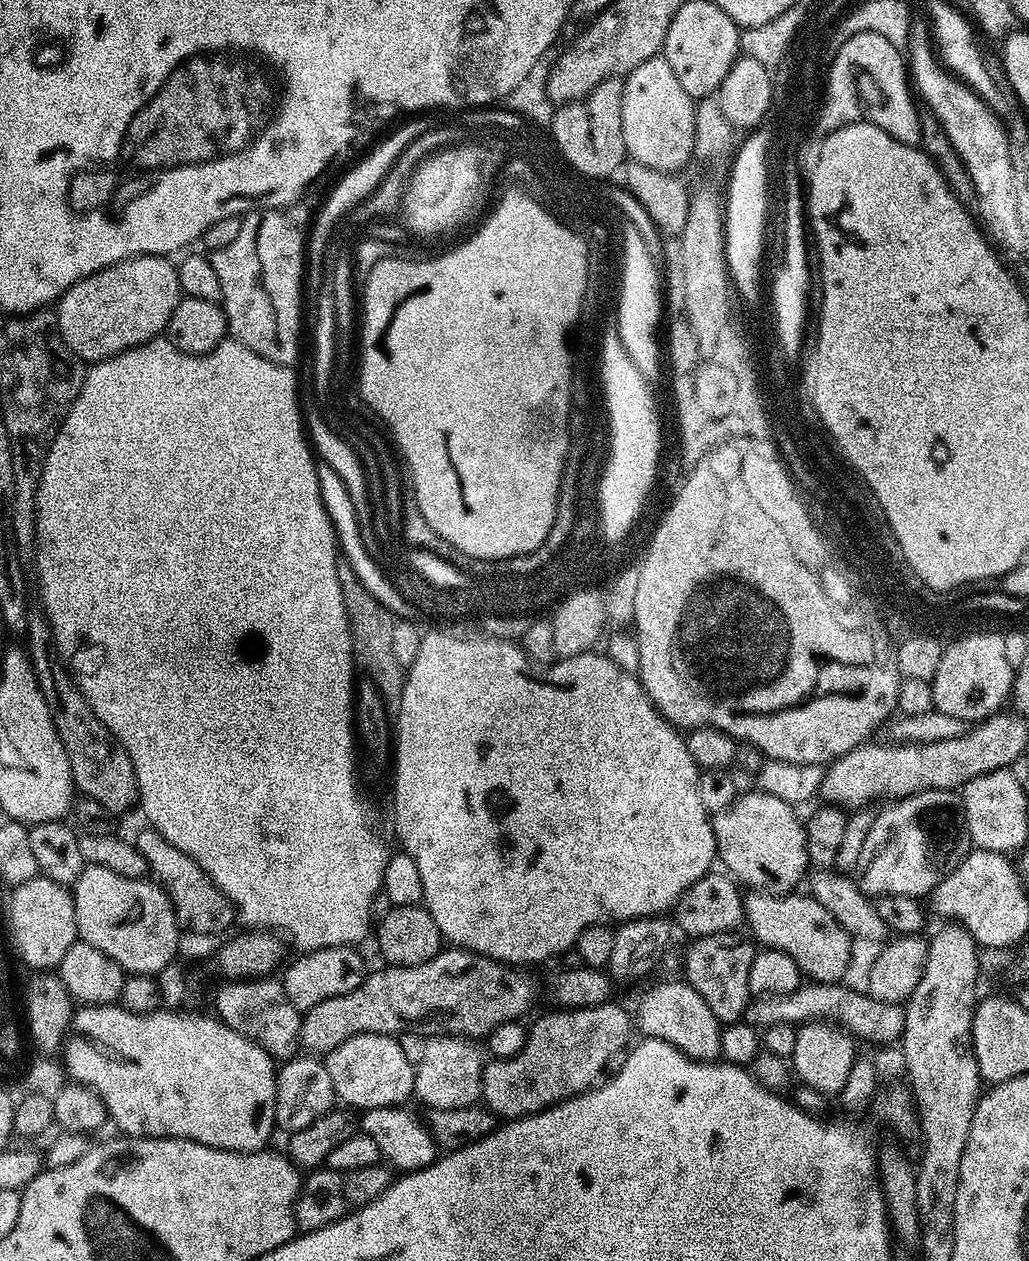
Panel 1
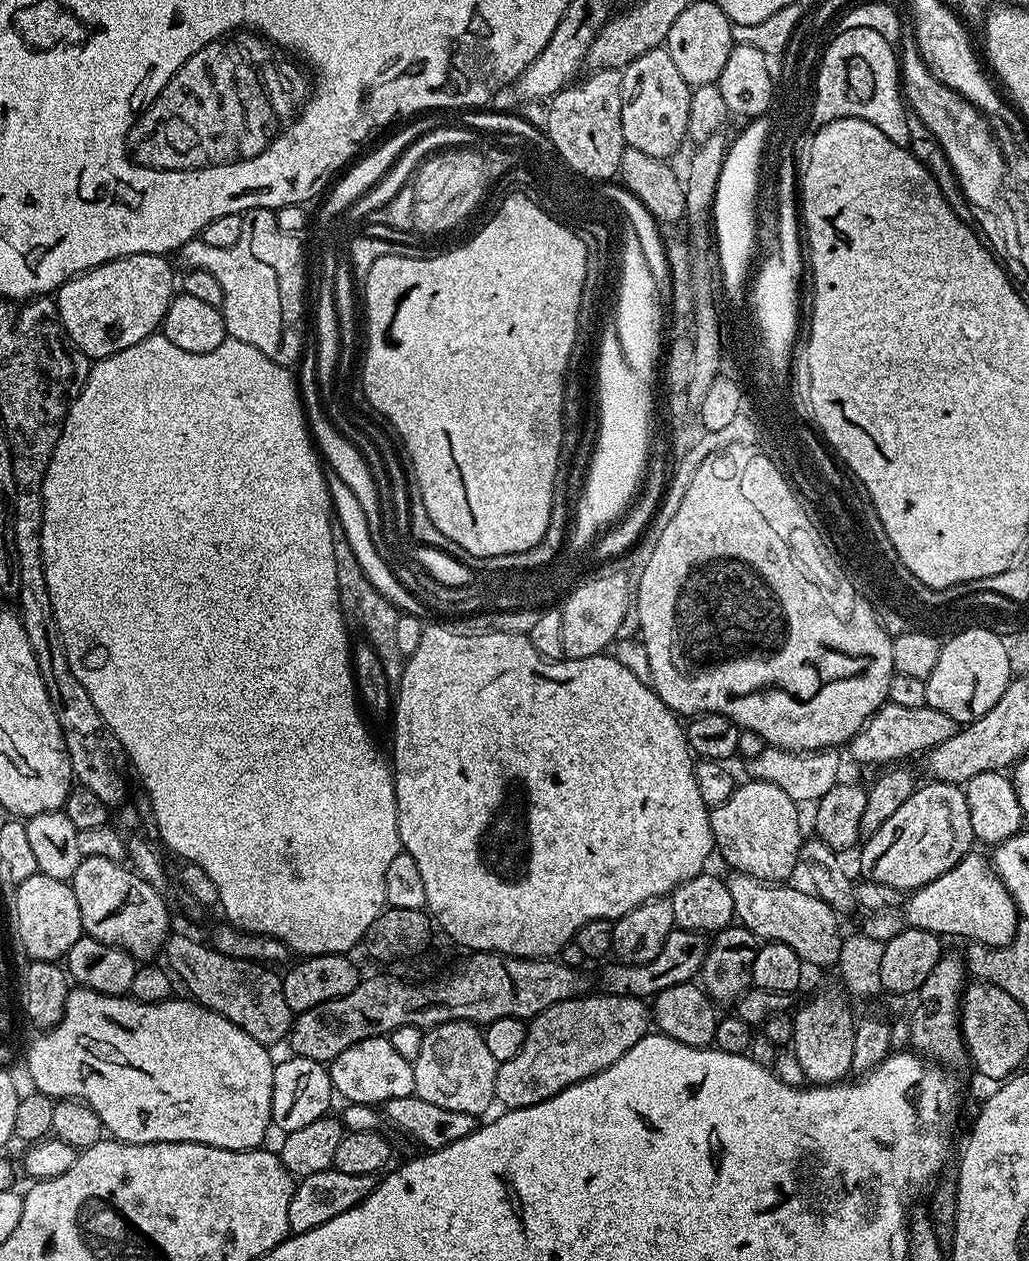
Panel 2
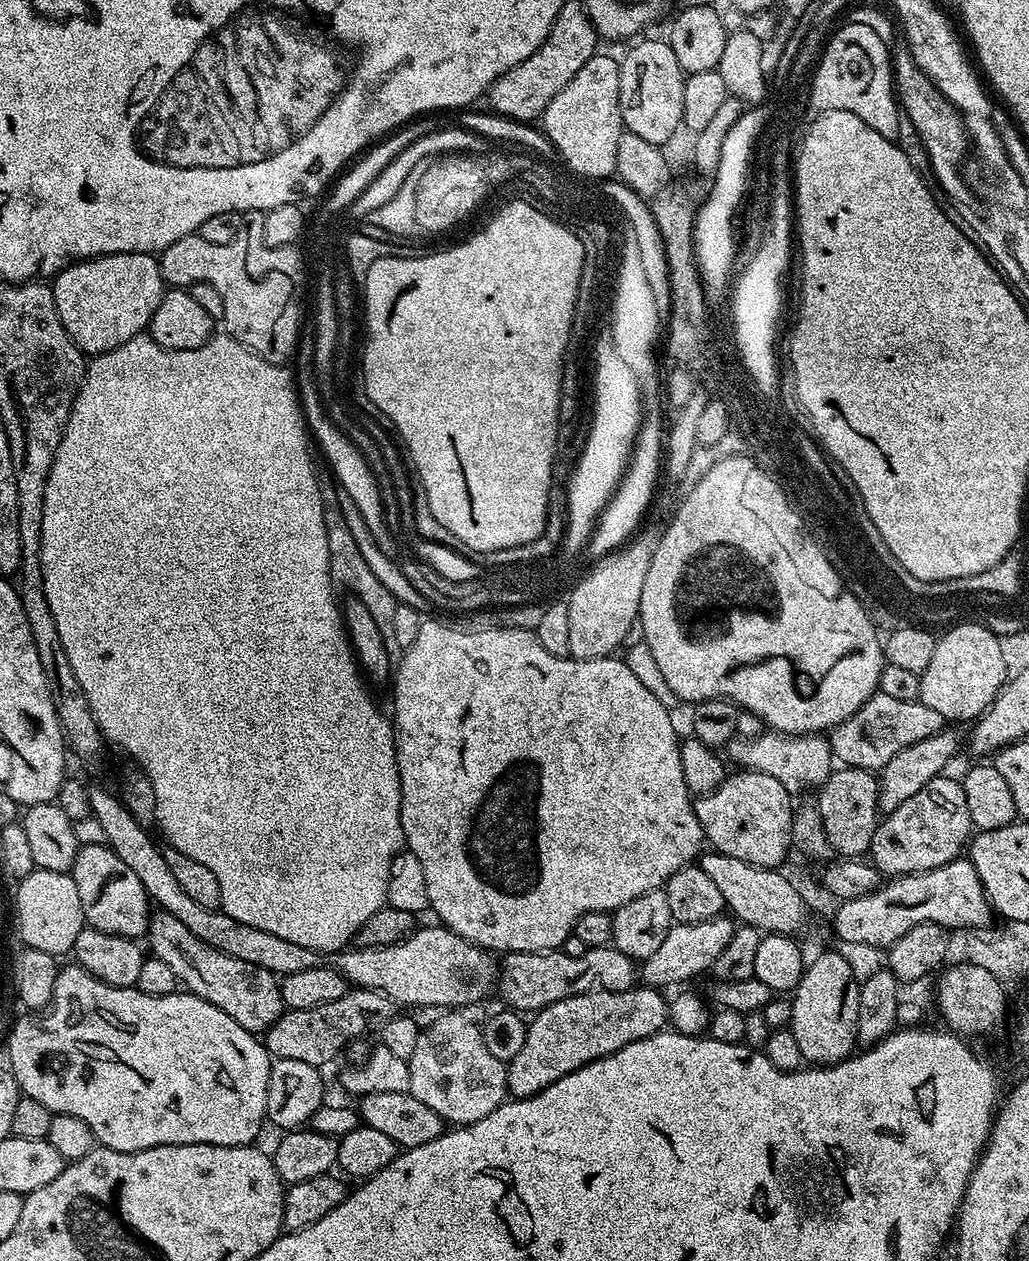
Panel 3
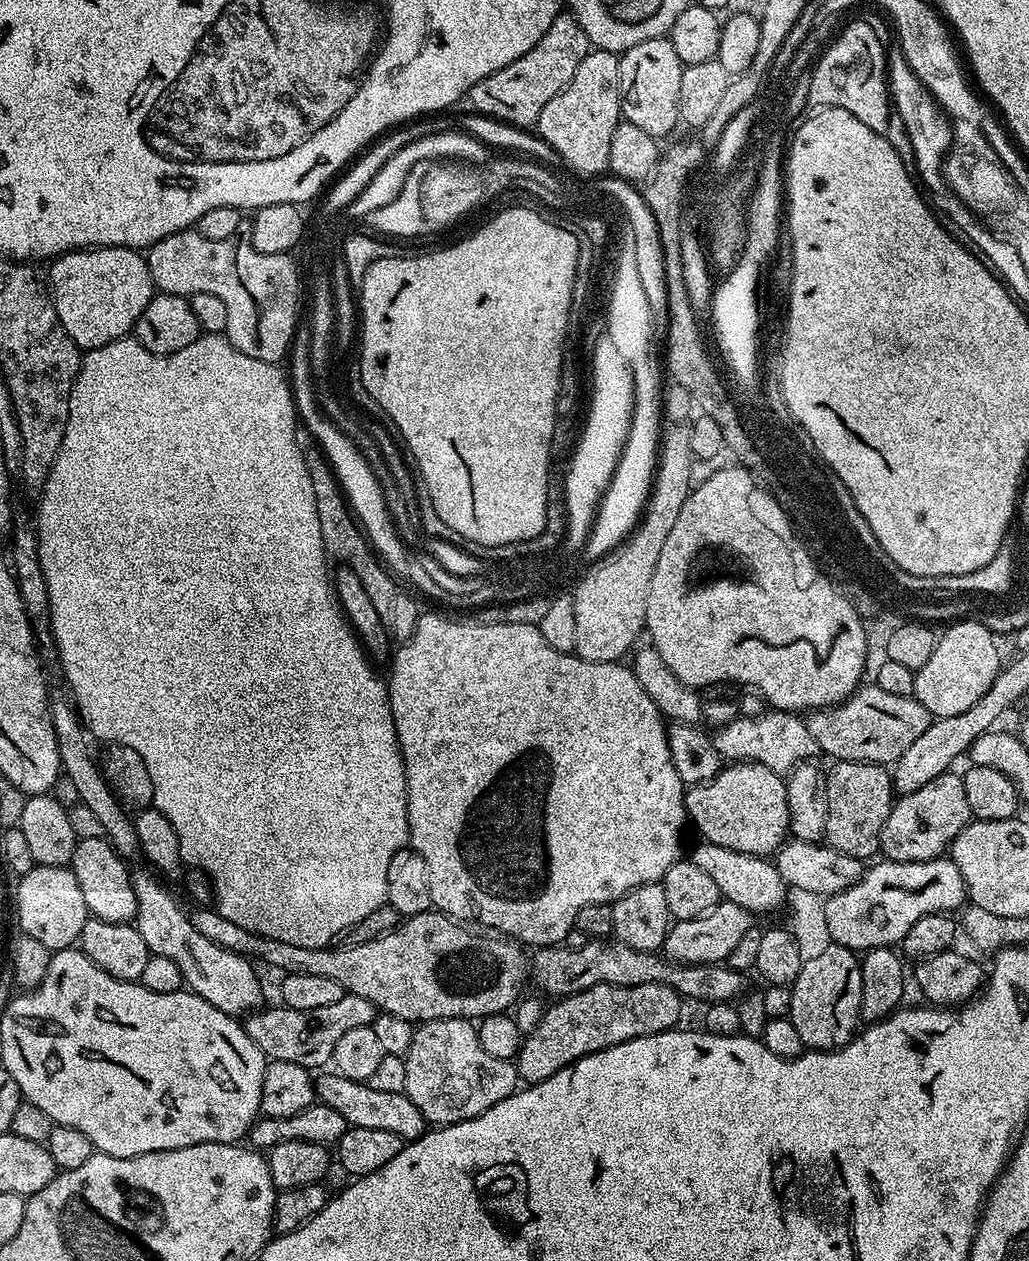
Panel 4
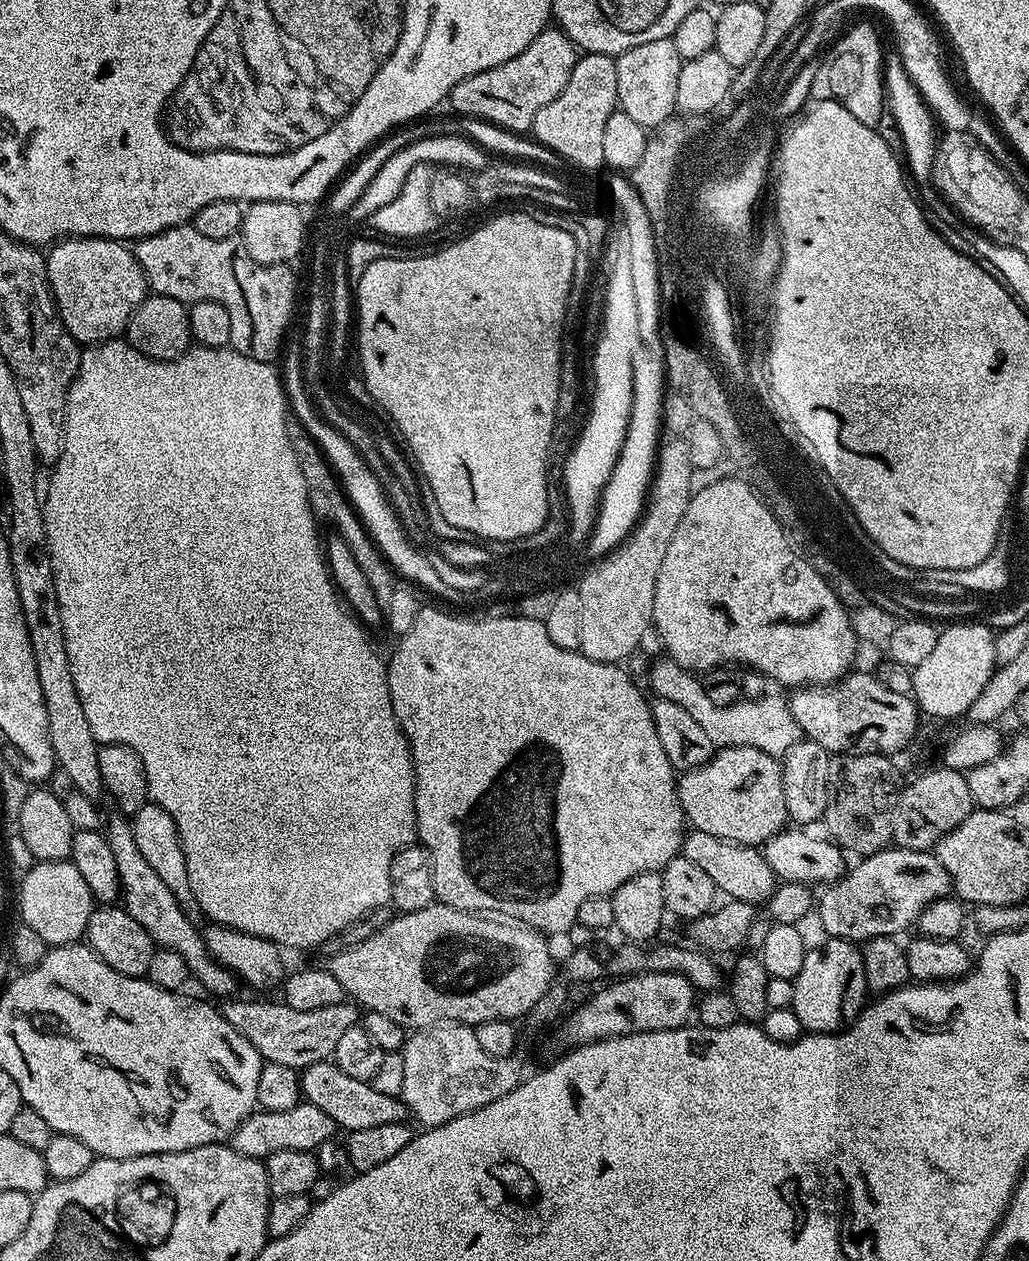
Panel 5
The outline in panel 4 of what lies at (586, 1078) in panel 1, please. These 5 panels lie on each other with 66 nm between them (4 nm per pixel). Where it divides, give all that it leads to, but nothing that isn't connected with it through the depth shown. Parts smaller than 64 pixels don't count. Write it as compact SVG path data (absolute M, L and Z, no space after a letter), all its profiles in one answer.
M599 984L590 986L586 990L576 992L573 996L559 997L544 1012L544 1017L537 1022L524 1038L524 1044L516 1055L515 1065L519 1072L519 1079L525 1085L537 1084L550 1074L558 1074L566 1066L578 1062L578 1058L594 1054L603 1048L618 1046L627 1040L642 1038L659 1032L671 1032L680 1020L680 1004L682 998L668 984L643 984L642 986L610 986Z

